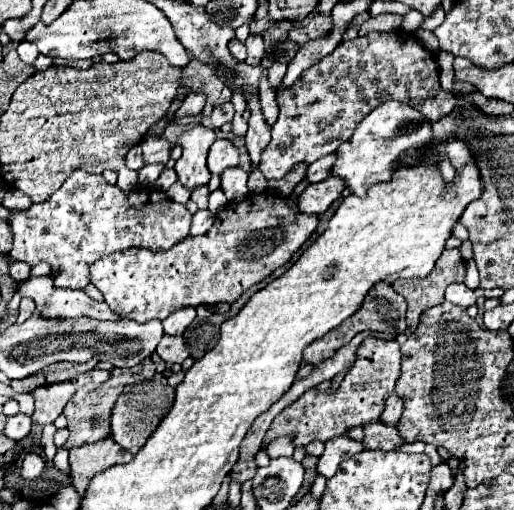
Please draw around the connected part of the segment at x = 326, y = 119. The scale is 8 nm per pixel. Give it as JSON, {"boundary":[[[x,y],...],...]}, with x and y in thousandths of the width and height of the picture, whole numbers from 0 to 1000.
{"boundary":[[[788,59],[718,63],[714,71],[663,82],[648,106],[593,137],[593,157],[578,157],[562,173],[539,173],[547,224],[527,251],[531,271],[508,310],[504,333],[519,353],[543,353],[562,341],[574,322],[601,325],[617,310],[648,302],[718,216],[761,192],[811,212],[831,239],[858,235],[877,224],[889,204],[889,192],[854,169],[846,106],[835,102],[807,67]]]}

